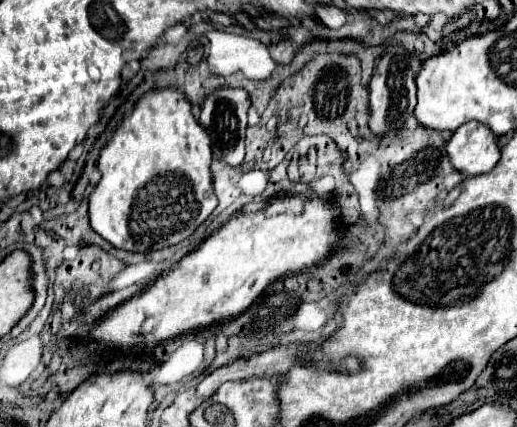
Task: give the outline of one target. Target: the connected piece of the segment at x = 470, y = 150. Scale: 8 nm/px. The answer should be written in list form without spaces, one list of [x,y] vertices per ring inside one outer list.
[[[466,122],[460,126],[452,134],[446,150],[452,166],[464,176],[490,172],[500,160],[498,138],[482,122]]]

